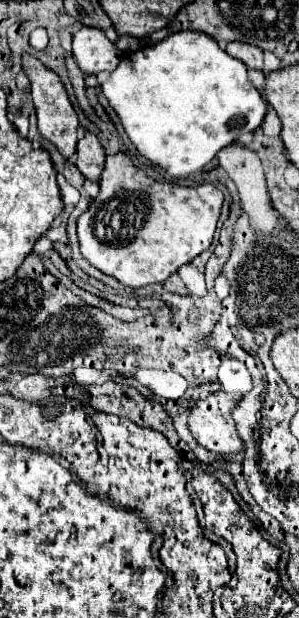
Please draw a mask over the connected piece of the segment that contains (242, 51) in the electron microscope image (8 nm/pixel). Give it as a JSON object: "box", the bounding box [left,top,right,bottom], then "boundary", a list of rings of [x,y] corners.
{"box":[226,42,262,70],"boundary":[[[228,42],[226,52],[238,60],[242,60],[252,70],[262,70],[262,50],[258,46],[250,46],[246,42]]]}

